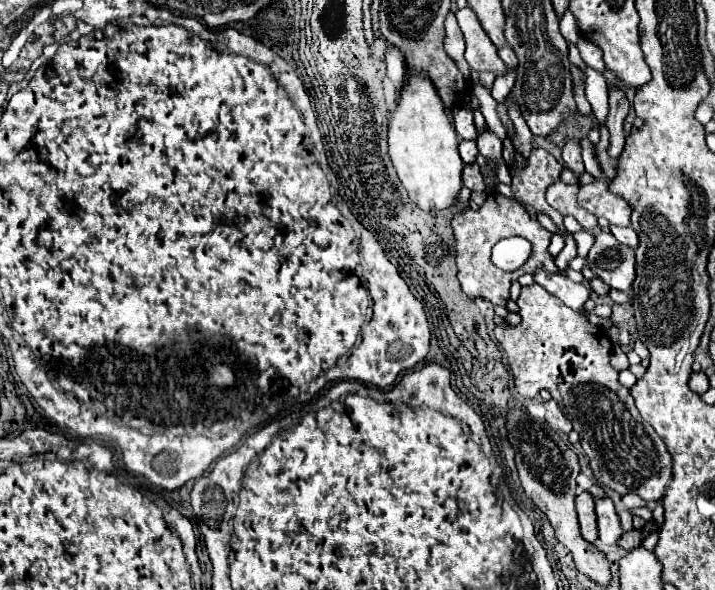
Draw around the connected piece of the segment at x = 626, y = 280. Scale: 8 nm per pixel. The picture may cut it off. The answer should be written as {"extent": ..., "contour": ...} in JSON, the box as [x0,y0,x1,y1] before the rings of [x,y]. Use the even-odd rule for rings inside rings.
{"extent":[587,231,635,291],"contour":[[[601,231],[595,235],[595,243],[587,255],[587,267],[609,287],[631,291],[635,281],[635,251],[619,245],[611,233]]]}

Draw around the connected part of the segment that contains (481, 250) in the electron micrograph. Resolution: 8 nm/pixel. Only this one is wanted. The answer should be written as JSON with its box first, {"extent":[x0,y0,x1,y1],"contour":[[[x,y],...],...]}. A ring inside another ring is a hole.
{"extent":[451,195,560,305],"contour":[[[487,195],[485,203],[473,211],[465,211],[457,217],[453,217],[451,221],[453,225],[453,231],[455,231],[455,251],[457,251],[457,279],[461,283],[461,289],[471,297],[483,297],[487,301],[491,301],[493,305],[505,305],[507,299],[509,299],[509,283],[519,279],[521,275],[527,273],[533,274],[533,271],[537,267],[543,267],[551,273],[560,272],[554,263],[554,257],[551,257],[549,253],[549,243],[551,243],[551,233],[547,229],[543,229],[539,225],[539,221],[527,213],[527,209],[523,209],[517,201],[513,199],[507,199],[503,195]],[[503,237],[523,237],[527,239],[531,245],[533,245],[533,251],[531,251],[531,257],[525,261],[523,267],[519,267],[515,273],[505,273],[501,269],[497,269],[491,261],[491,249],[493,245],[503,239]]]}

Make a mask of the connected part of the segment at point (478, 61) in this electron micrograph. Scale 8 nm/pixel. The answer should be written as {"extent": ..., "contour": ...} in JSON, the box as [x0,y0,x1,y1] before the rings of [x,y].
{"extent":[457,7,507,75],"contour":[[[465,7],[457,11],[457,21],[467,41],[465,59],[469,67],[475,71],[495,71],[497,75],[507,73],[507,67],[497,55],[497,47],[491,43],[491,39],[483,31],[477,15],[469,7]]]}

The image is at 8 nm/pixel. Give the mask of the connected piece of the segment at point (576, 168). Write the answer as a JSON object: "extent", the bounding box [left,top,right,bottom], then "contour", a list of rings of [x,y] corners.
{"extent":[563,141,585,177],"contour":[[[569,141],[565,147],[563,147],[563,163],[569,171],[573,171],[577,177],[585,171],[583,167],[583,161],[581,161],[581,147],[579,147],[579,141]]]}

